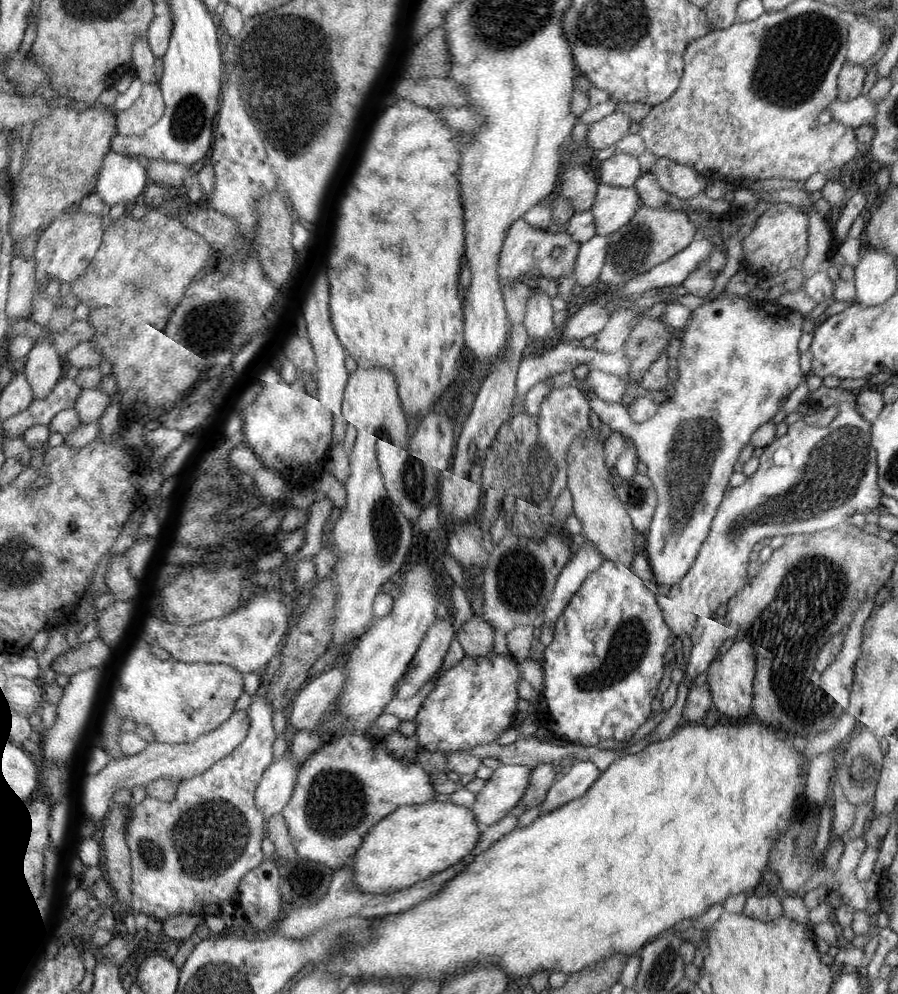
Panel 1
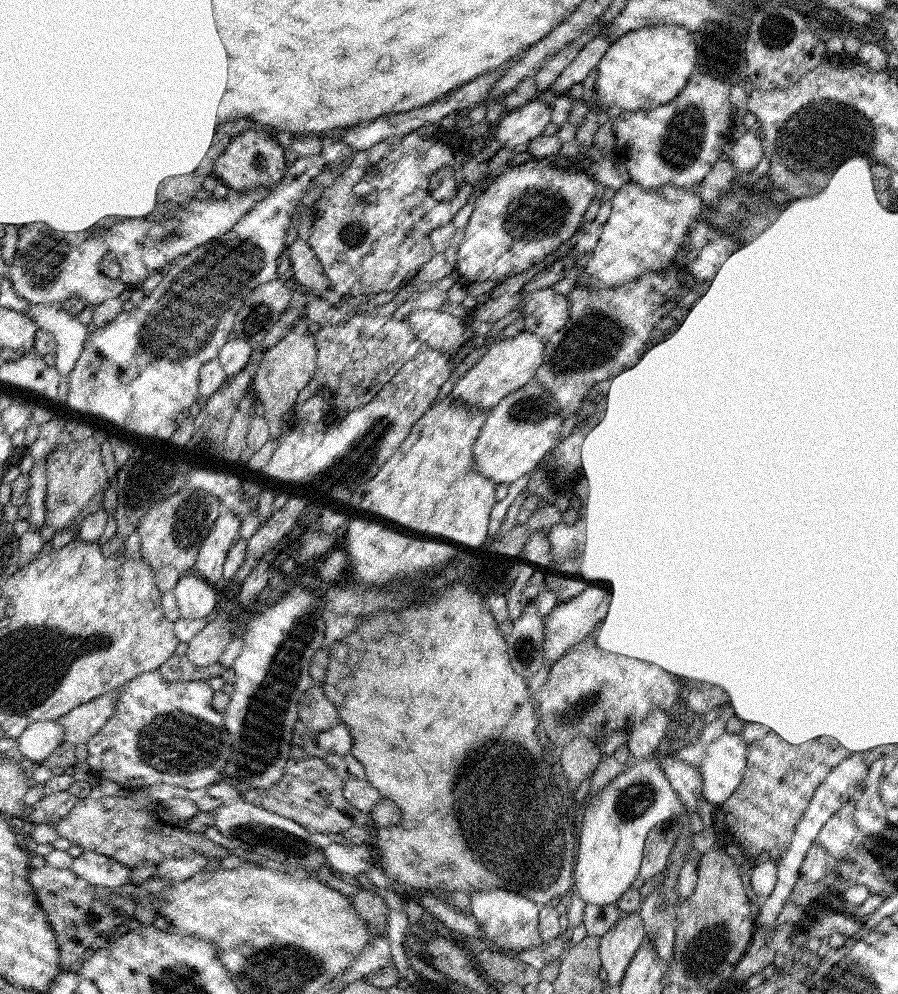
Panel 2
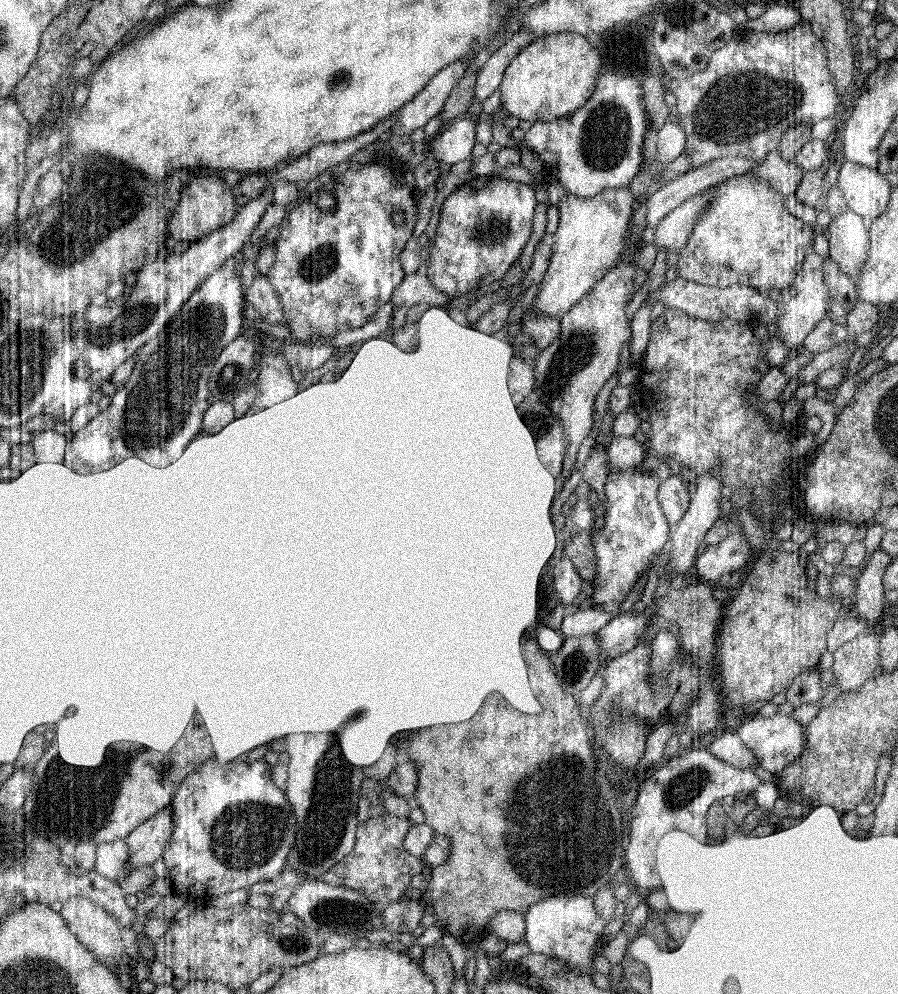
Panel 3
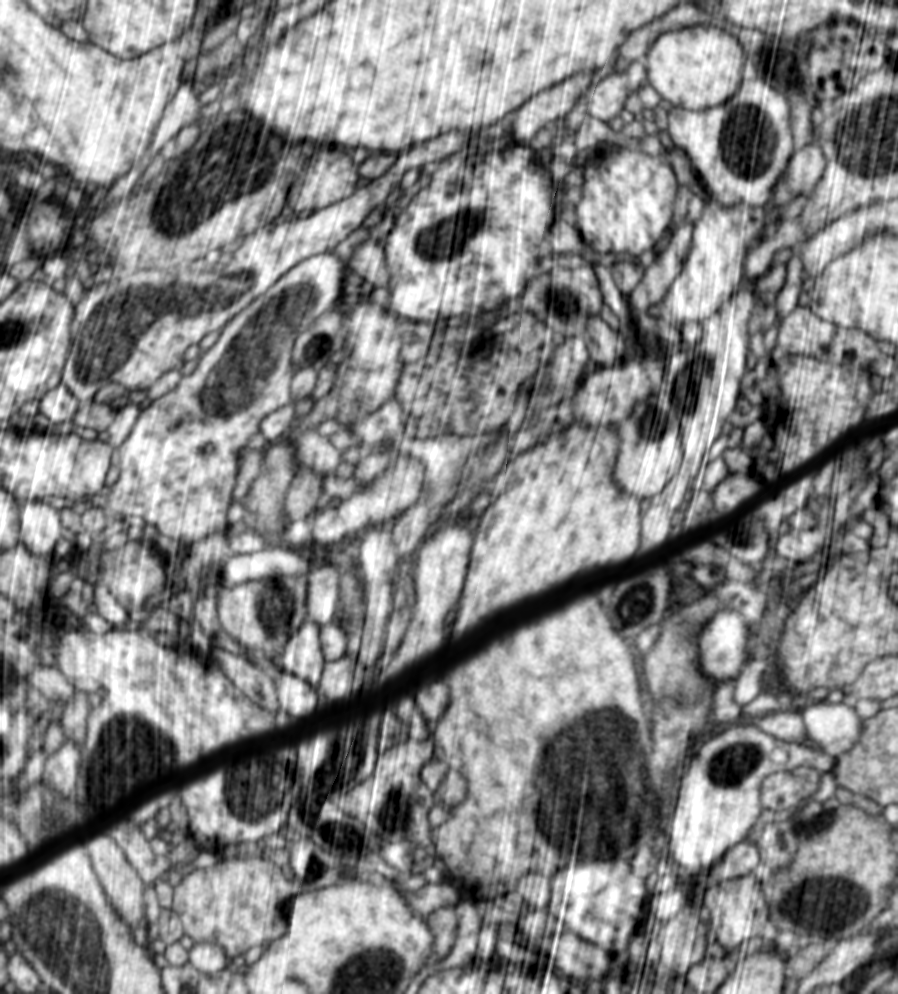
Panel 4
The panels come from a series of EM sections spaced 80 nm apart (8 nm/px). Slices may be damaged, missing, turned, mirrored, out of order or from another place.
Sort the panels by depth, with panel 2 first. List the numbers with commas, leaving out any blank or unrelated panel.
2, 3, 4, 1

